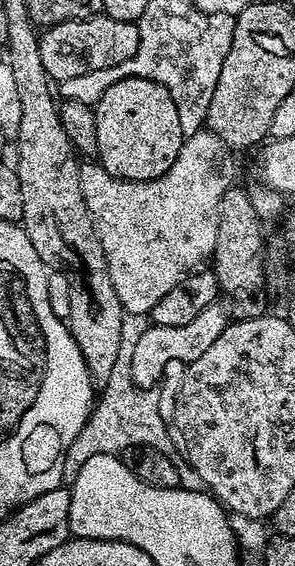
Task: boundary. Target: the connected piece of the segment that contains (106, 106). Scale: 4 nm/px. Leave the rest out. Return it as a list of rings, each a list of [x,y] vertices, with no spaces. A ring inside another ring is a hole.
[[[133,77],[110,85],[106,90],[99,92],[98,98],[100,100],[94,103],[92,117],[93,137],[96,139],[94,155],[99,166],[116,179],[156,179],[159,177],[180,150],[182,142],[178,111],[174,109],[174,103],[168,91],[152,79]]]

